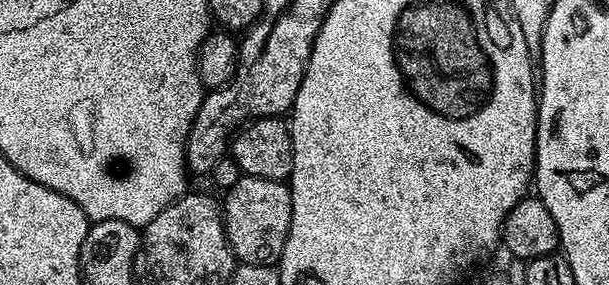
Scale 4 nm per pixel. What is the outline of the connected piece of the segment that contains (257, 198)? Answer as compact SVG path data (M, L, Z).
M241 176L237 184L226 191L221 202L223 227L227 243L236 259L243 264L266 266L278 263L285 248L291 223L291 188L286 181L274 182L268 178Z

